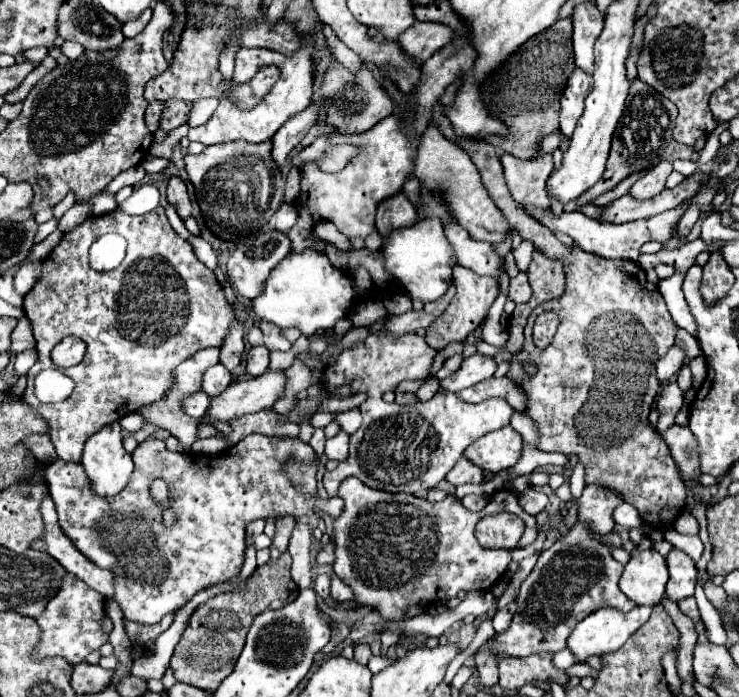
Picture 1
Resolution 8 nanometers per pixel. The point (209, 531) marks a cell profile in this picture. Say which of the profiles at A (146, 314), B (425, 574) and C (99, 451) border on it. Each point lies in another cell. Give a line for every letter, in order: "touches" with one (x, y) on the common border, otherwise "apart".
A: touches (69, 462)
B: touches (344, 505)
C: touches (118, 491)

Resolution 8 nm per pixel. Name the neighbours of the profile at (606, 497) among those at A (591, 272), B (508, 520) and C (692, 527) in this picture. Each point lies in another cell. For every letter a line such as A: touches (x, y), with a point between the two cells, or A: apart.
A: touches (607, 488)
B: apart
C: apart

